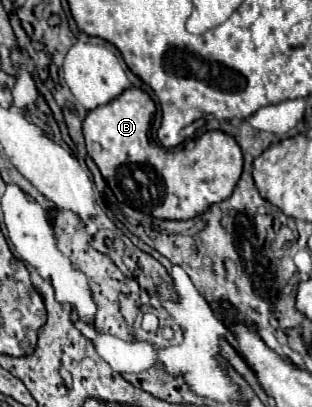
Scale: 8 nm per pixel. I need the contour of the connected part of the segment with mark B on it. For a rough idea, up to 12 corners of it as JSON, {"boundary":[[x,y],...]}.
{"boundary":[[140,89],[92,109],[86,151],[116,199],[156,219],[194,219],[228,199],[238,143],[153,143]]}

